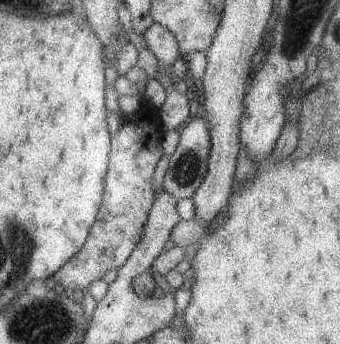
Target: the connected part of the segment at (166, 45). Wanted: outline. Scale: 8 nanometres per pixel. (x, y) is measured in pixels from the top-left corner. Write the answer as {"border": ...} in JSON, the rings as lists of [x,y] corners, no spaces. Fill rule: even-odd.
{"border":[[[153,23],[142,35],[146,47],[153,53],[160,68],[170,68],[181,55],[175,37],[163,25]]]}

